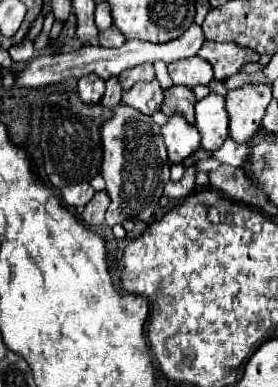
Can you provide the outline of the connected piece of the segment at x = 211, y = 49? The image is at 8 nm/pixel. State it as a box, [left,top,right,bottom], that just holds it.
[199,40,259,80]

